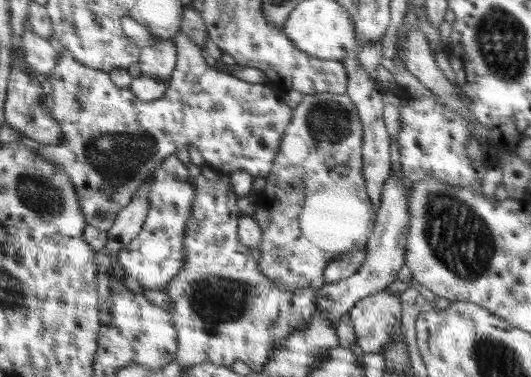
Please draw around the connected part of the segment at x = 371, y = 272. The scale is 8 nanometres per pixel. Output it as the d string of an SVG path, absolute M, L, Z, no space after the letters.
M392 170L392 176L384 183L381 192L381 203L376 210L376 220L371 238L365 247L366 256L360 268L348 278L335 283L322 285L315 296L315 310L319 310L324 318L327 318L333 326L341 321L341 316L363 298L372 296L381 290L385 290L394 280L405 262L405 247L409 230L409 201L404 194L406 187L396 176L397 170Z

